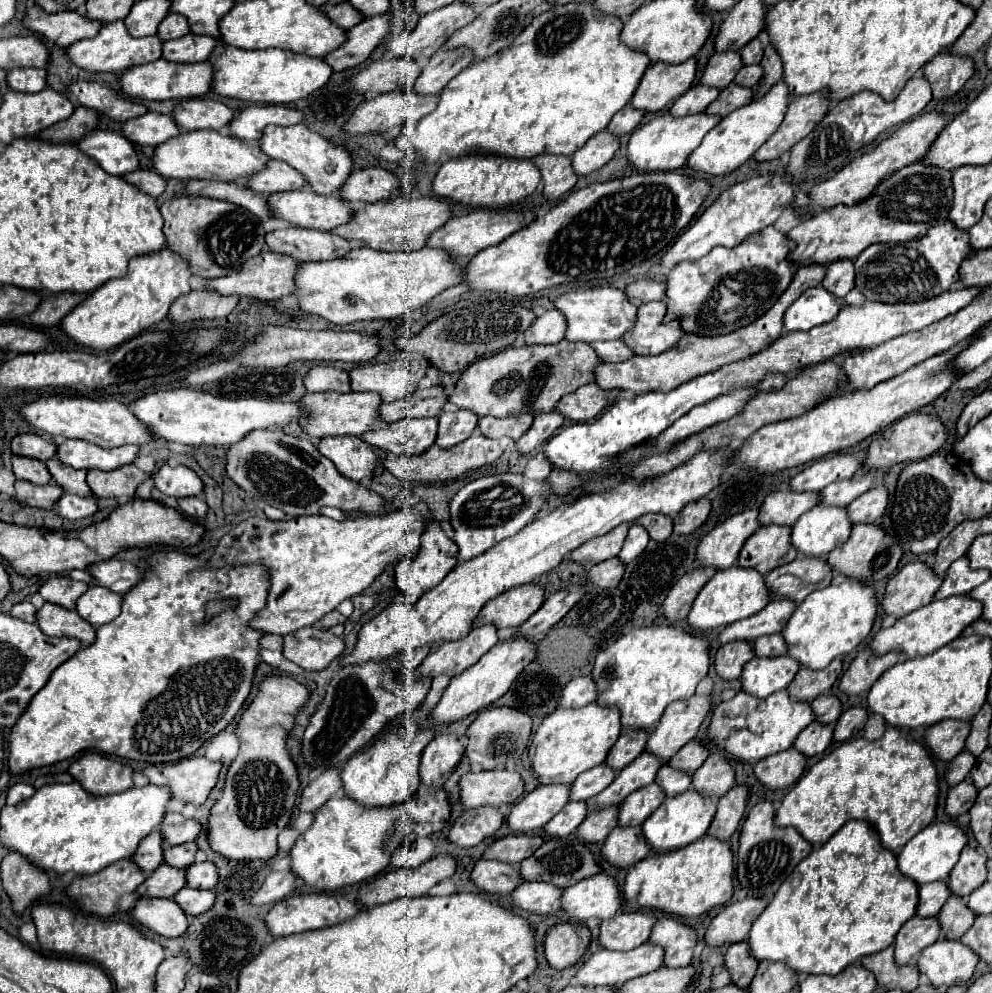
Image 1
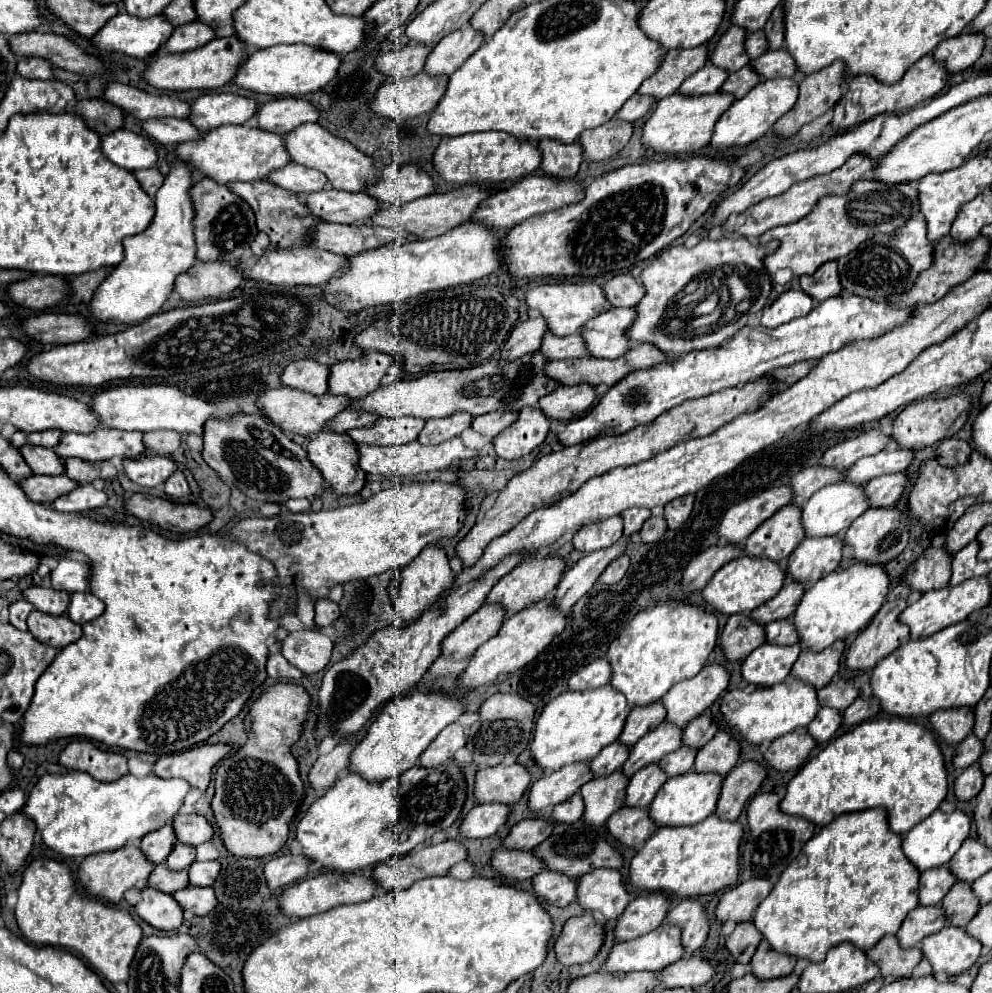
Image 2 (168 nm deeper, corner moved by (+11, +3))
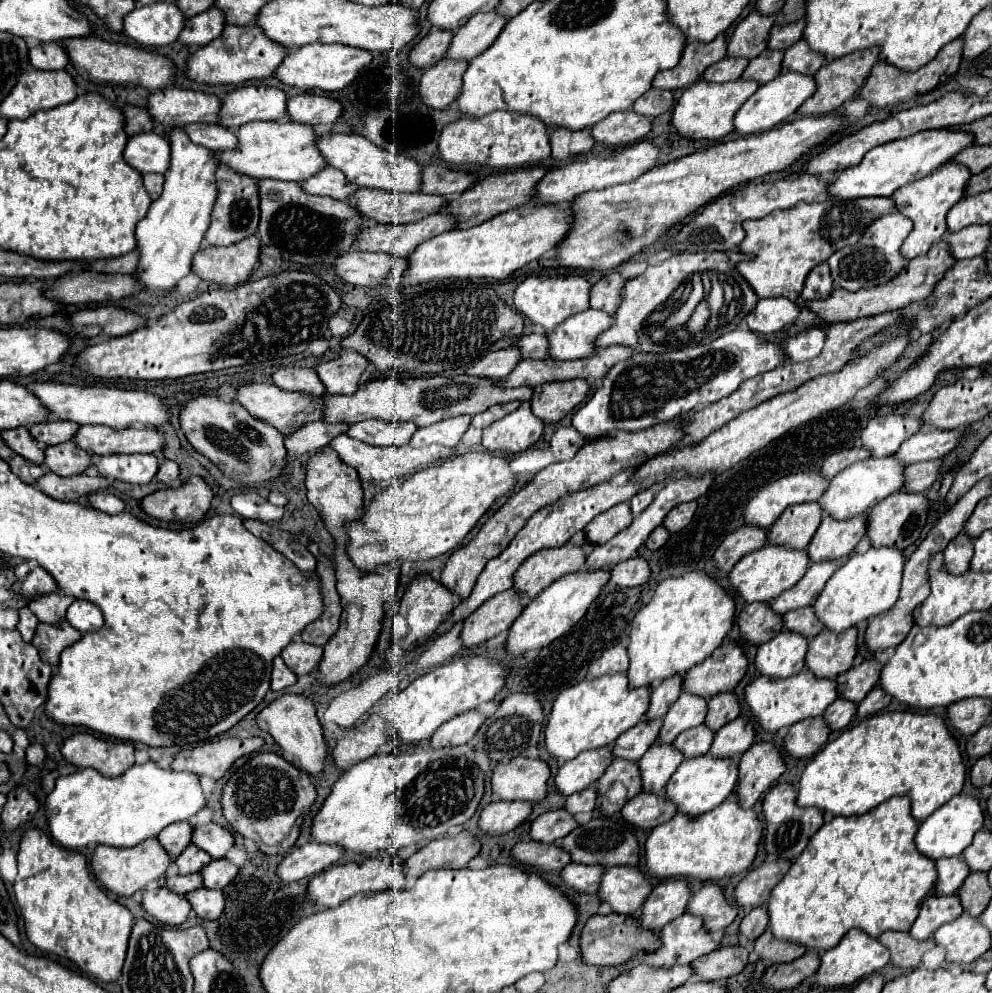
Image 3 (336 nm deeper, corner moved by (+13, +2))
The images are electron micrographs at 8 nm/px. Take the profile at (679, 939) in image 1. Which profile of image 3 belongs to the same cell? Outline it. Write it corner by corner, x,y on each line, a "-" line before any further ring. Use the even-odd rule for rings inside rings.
706,884
700,892
696,892
686,908
688,914
700,916
704,920
706,932
724,930
736,918
736,908
730,906
716,884

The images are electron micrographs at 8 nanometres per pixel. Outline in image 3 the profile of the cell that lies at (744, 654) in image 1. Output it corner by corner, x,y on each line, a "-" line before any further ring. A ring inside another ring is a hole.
746,604
742,612
738,614
738,638
728,636
730,640
742,642
742,644
764,644
770,638
774,638
778,632
782,632
782,618
780,614
774,614
770,610
770,604

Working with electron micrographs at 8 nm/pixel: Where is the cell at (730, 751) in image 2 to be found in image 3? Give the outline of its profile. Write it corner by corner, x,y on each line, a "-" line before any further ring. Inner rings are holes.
736,718
716,732
710,754
714,758
734,758
746,752
752,742
754,742
752,722
744,718

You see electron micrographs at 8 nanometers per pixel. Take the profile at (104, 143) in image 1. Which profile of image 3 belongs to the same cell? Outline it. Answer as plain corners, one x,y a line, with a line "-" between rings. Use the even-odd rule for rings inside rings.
154,132
136,134
126,142
124,160
140,174
144,172
164,174
170,166
170,144

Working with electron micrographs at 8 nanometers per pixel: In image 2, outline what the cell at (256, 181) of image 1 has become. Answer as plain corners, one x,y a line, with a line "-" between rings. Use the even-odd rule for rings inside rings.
290,163
288,167
282,167
278,171
274,171
268,181
292,191
292,193
314,193
314,191
322,191
328,187
328,179
324,173
316,171
316,169
308,169
302,167
298,163

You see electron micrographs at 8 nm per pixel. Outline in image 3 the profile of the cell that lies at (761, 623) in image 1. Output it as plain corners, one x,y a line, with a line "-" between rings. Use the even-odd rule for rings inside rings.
836,562
810,564
808,572
802,576
802,580
796,586
792,586
790,590
786,590
784,594
780,594
778,598
774,598
770,602
770,608
776,614
784,614
784,612
814,604
816,596
822,592
826,580
834,574
834,570
836,570

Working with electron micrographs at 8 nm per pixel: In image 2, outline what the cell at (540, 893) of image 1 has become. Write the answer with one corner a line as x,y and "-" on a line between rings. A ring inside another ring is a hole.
542,871
532,879
534,891
538,897
546,899
552,905
566,907
576,899
576,879
556,873
556,871

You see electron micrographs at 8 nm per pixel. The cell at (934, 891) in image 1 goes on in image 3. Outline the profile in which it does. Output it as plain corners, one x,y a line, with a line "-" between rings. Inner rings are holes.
960,856
936,860
936,872
938,872
938,880
936,880
934,888
936,888
936,894
940,894
940,896
956,894
956,890
964,882
964,878
970,874
968,866
964,864
964,860

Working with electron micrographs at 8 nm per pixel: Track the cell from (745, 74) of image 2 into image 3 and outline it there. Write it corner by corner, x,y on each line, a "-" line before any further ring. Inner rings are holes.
764,50
760,56
752,58
746,70
742,72
742,80
756,80
758,84
766,84
780,74
782,50

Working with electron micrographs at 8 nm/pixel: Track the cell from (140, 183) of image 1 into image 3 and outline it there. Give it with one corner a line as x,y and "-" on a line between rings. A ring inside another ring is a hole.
142,174
144,178
144,186
146,192
150,194
152,200
156,200
162,194
162,184
164,184
164,176
162,174

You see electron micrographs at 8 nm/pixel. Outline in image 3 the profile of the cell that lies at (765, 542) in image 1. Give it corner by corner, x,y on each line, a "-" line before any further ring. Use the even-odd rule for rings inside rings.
818,502
794,504
782,512
782,516
768,528
768,544
806,550
818,524
822,510

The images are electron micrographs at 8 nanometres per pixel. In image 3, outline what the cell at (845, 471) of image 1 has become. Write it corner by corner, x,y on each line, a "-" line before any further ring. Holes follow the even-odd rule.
878,414
862,430
862,448
870,452
870,458
884,458
896,452
896,448
922,428
918,418
908,420
898,414

